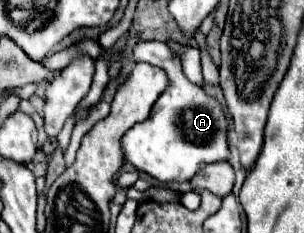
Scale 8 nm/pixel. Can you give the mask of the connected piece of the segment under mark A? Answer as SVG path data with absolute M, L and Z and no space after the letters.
M138 42L134 48L134 60L160 66L168 76L168 88L160 94L152 106L150 118L136 124L122 138L126 162L138 170L150 174L160 182L186 182L200 168L212 162L228 158L226 126L228 120L220 104L206 94L206 90L194 86L182 72L180 56L168 44L162 42Z

